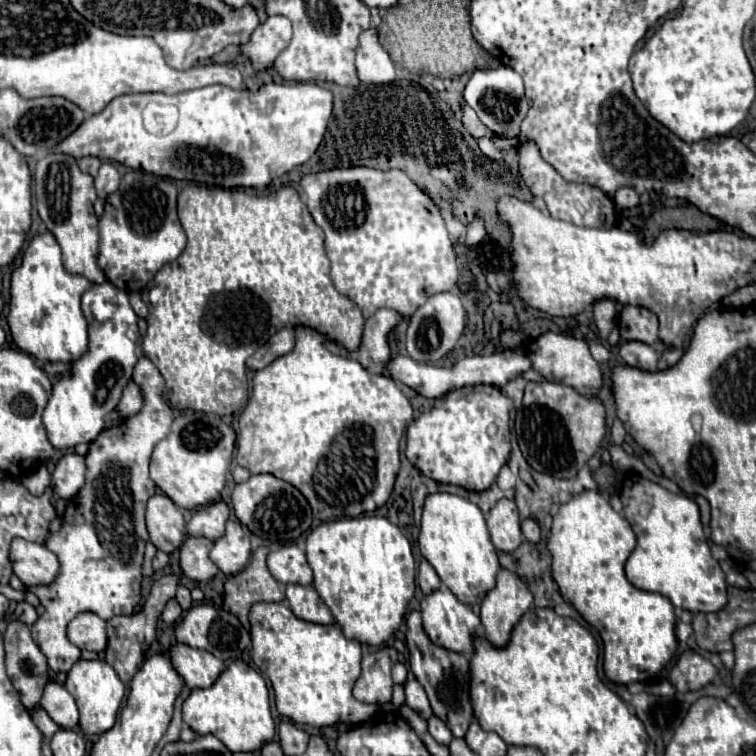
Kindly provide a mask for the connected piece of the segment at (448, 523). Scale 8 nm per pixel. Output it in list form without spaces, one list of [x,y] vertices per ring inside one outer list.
[[[450,493],[428,495],[424,501],[418,545],[420,553],[436,569],[442,583],[462,603],[466,605],[480,603],[484,595],[496,585],[496,575],[500,571],[498,555],[490,541],[484,515],[480,507],[474,505],[472,501]]]

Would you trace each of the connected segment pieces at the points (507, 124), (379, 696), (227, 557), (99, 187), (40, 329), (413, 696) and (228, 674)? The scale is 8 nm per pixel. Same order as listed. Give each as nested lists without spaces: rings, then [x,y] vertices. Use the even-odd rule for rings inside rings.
[[[500,65],[496,69],[474,71],[474,75],[470,77],[470,81],[464,89],[464,99],[476,111],[476,115],[482,119],[482,123],[486,123],[486,127],[496,131],[498,135],[518,135],[518,127],[528,113],[524,81],[514,69],[510,69],[506,65]]]
[[[382,647],[362,659],[362,673],[354,685],[354,697],[362,703],[388,703],[392,699],[392,651],[394,647]]]
[[[238,521],[226,523],[226,533],[214,541],[210,559],[218,565],[224,575],[234,575],[242,571],[242,567],[248,563],[250,539],[244,535],[242,525]]]
[[[104,163],[94,179],[98,197],[106,199],[110,193],[114,193],[118,189],[118,183],[120,183],[120,173],[116,171],[116,167],[112,163]]]
[[[50,231],[32,237],[20,267],[12,271],[8,325],[14,343],[40,361],[72,363],[86,351],[88,327],[80,309],[80,297],[92,287],[82,275],[72,275],[60,259],[60,245]]]
[[[408,679],[404,683],[404,687],[406,687],[406,705],[410,705],[420,717],[430,719],[432,709],[430,709],[430,703],[428,703],[424,687],[416,679]]]
[[[240,659],[232,661],[220,673],[212,687],[192,689],[192,693],[182,705],[182,717],[198,735],[212,733],[222,739],[222,743],[226,743],[232,753],[256,751],[276,733],[276,725],[270,715],[270,697],[266,681],[256,669],[252,669]]]

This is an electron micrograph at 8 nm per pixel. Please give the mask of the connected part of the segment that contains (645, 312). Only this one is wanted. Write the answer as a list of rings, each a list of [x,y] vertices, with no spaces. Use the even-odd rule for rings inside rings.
[[[626,305],[620,313],[620,335],[626,341],[642,341],[652,345],[658,339],[658,319],[646,307]]]

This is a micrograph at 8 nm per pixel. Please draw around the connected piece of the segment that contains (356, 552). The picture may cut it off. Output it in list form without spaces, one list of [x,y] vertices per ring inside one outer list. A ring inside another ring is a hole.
[[[363,514],[324,521],[306,537],[306,559],[314,573],[314,589],[326,607],[332,611],[336,625],[346,639],[356,639],[368,645],[382,645],[404,621],[410,599],[414,597],[414,557],[408,539],[386,517]]]

